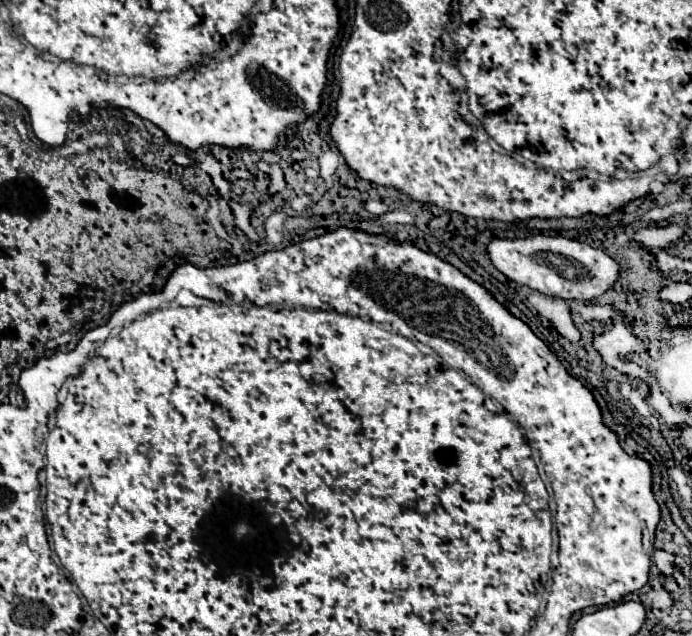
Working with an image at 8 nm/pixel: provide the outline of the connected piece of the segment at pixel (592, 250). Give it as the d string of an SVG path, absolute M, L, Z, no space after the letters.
M533 235L525 239L491 239L487 253L497 271L507 279L559 299L595 299L619 277L619 265L601 249L565 237Z

